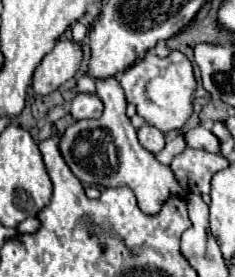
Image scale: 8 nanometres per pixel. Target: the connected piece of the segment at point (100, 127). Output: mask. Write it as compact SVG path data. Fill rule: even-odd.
M114 77L96 79L96 95L104 103L100 119L84 119L72 123L60 137L58 149L68 163L70 171L84 183L98 187L126 185L134 191L138 205L144 213L154 215L170 195L184 195L170 167L162 165L150 151L146 151L136 137L136 129L126 117L126 99L120 83Z

